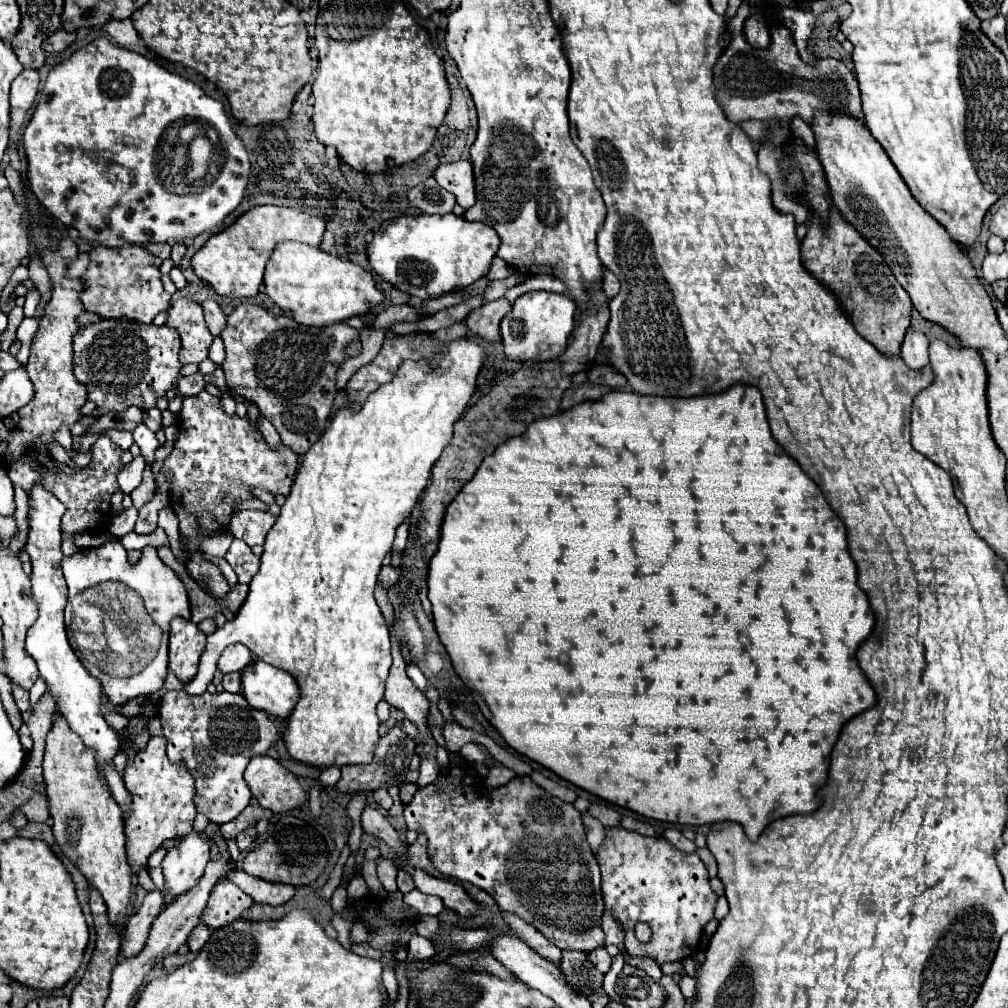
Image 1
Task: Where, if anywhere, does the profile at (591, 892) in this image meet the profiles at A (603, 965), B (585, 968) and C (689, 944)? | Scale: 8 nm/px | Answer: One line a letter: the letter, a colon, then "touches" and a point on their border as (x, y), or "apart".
A: touches (594, 948)
B: touches (575, 950)
C: touches (600, 882)

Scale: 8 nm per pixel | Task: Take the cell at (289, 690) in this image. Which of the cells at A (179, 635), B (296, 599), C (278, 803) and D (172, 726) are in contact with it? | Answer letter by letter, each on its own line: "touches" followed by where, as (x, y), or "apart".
A: apart
B: touches (290, 675)
C: apart
D: touches (252, 706)

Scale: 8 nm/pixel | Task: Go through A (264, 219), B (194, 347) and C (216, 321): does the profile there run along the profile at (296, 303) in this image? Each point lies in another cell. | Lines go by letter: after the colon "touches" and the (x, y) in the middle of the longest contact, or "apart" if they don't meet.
A: touches (273, 249)
B: apart
C: apart

